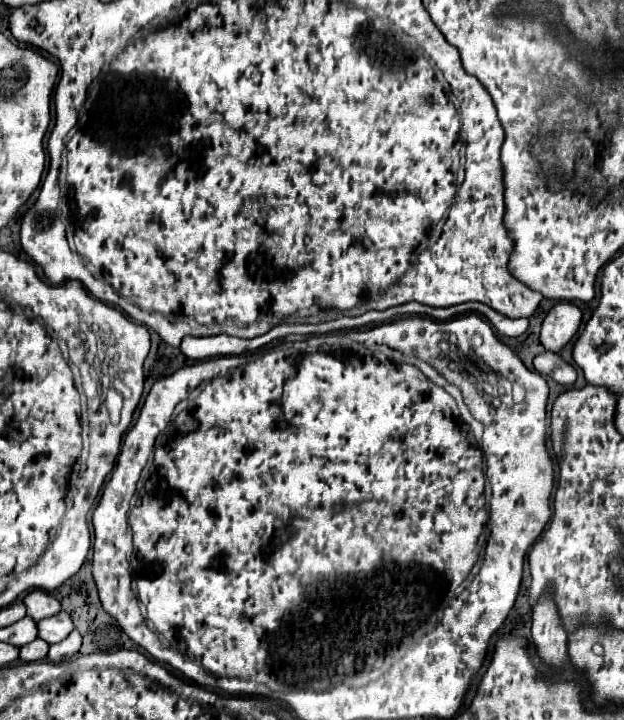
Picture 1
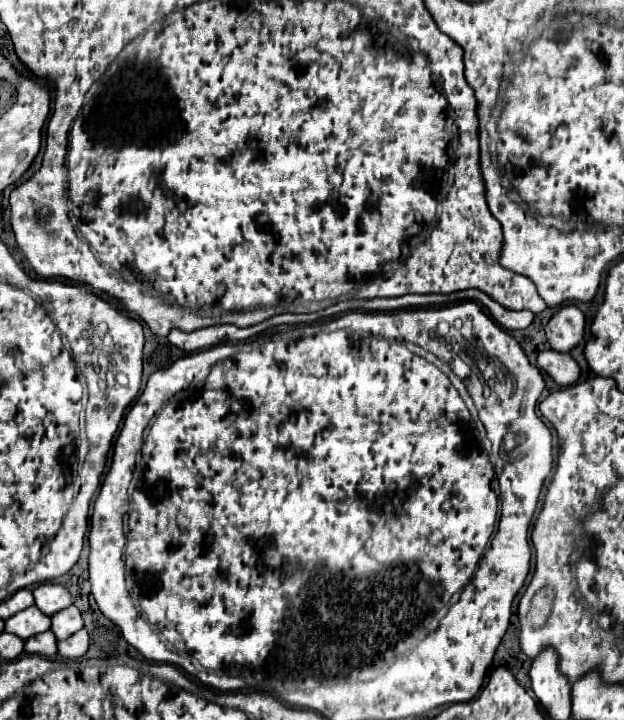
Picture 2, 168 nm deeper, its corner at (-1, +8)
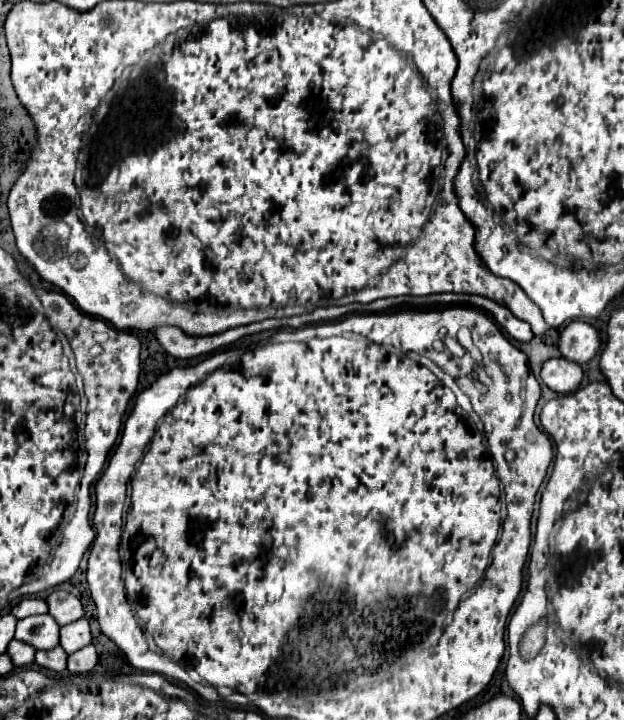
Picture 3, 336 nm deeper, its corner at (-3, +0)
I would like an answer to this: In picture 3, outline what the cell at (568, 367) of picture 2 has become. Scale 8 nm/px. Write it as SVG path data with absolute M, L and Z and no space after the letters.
M550 358L542 364L542 374L540 374L542 382L558 392L558 394L570 394L574 390L578 390L580 382L582 382L582 368L580 364L566 360L566 358Z

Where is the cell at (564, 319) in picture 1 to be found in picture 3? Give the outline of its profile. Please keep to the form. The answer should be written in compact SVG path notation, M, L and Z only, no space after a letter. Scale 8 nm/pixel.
M574 320L566 324L560 332L558 350L566 360L584 364L598 352L598 348L600 348L600 336L588 322Z

